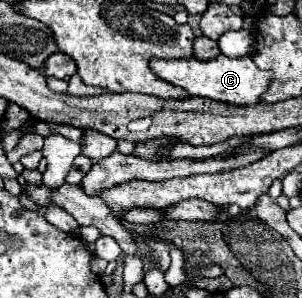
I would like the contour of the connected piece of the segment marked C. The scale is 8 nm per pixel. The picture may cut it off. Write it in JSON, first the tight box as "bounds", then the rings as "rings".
{"bounds":[150,55,270,105],"rings":[[[218,55],[210,61],[198,61],[194,57],[190,59],[152,59],[150,69],[164,81],[170,81],[182,89],[186,89],[190,95],[198,97],[210,97],[232,105],[256,105],[262,99],[262,93],[270,87],[270,71],[260,71],[250,57],[236,57],[230,59],[226,55]]]}

